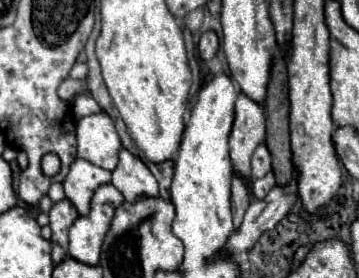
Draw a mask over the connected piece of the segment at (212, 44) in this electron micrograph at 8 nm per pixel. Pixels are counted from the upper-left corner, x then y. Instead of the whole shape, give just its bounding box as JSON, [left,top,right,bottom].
[198,31,218,63]

